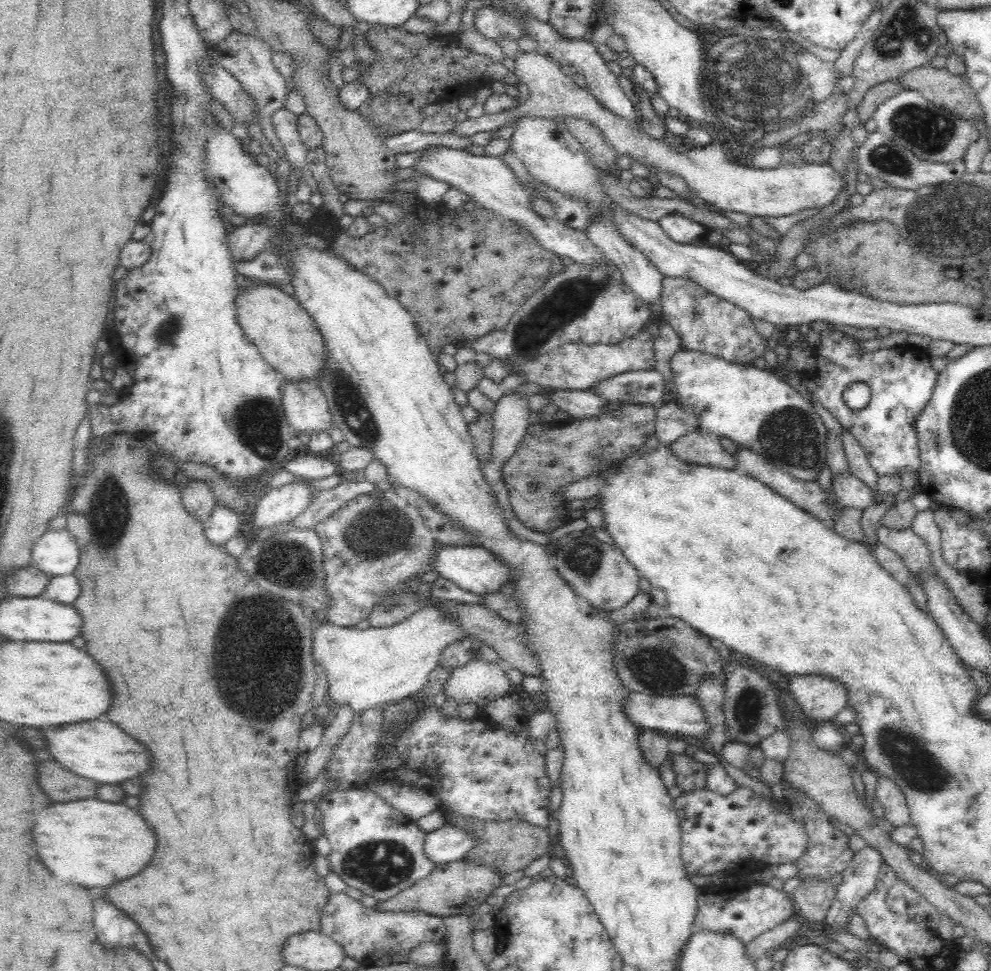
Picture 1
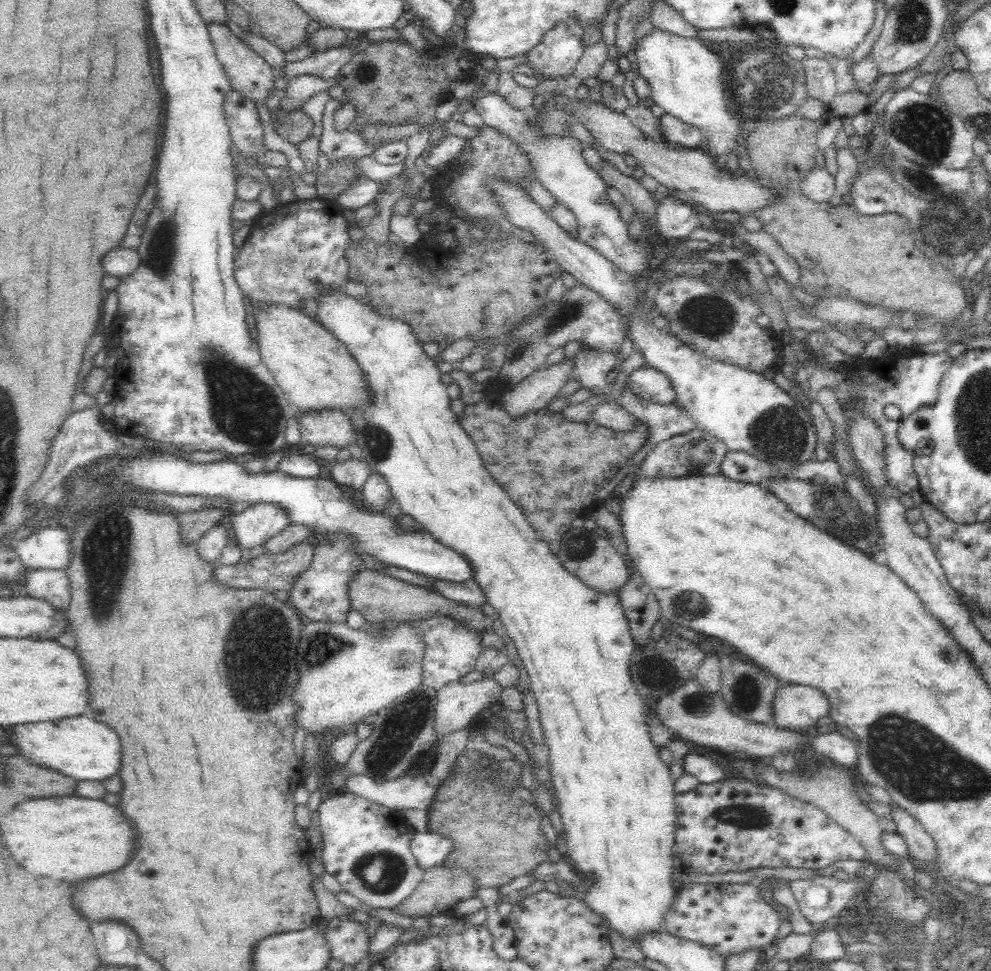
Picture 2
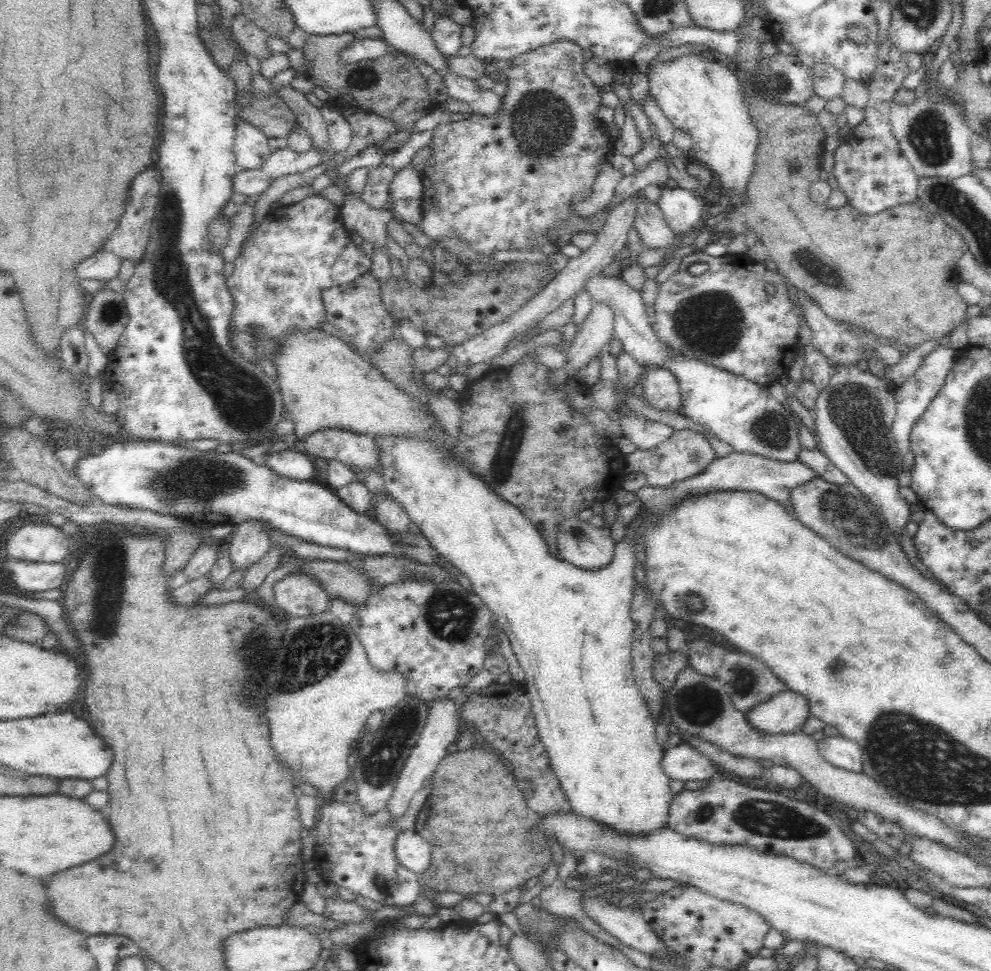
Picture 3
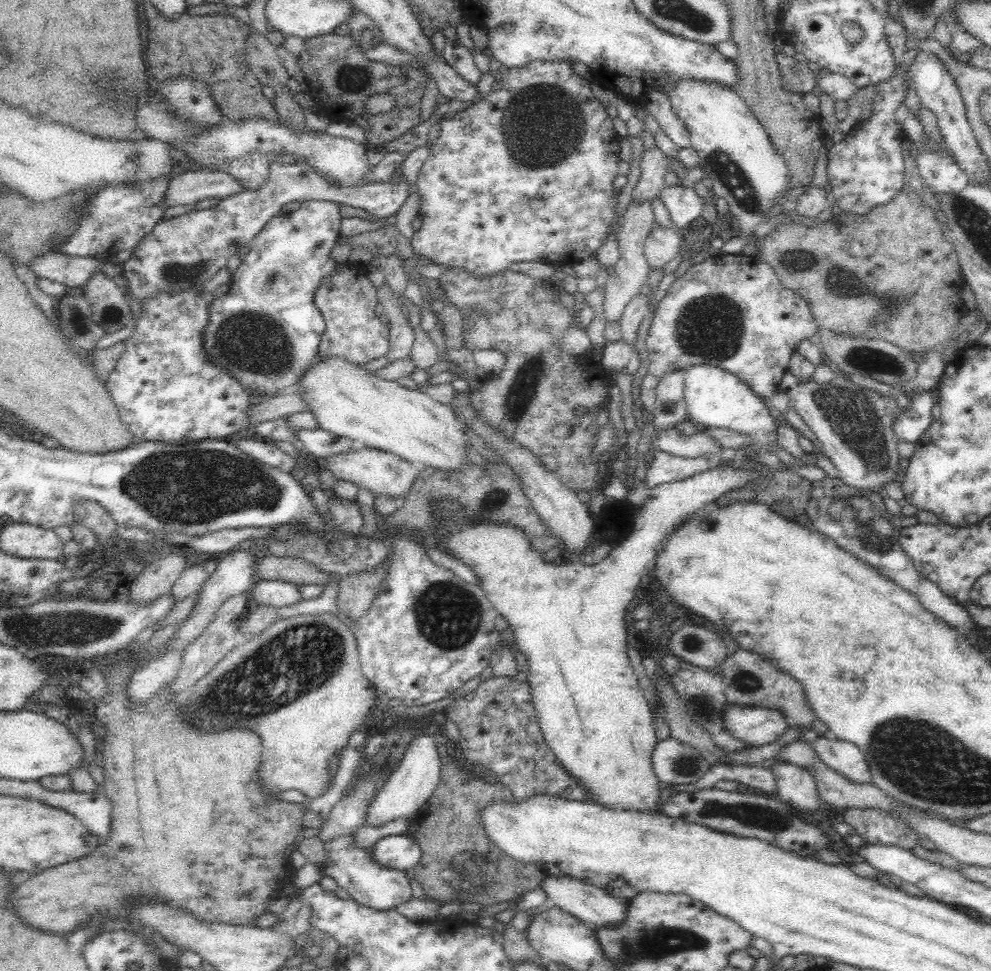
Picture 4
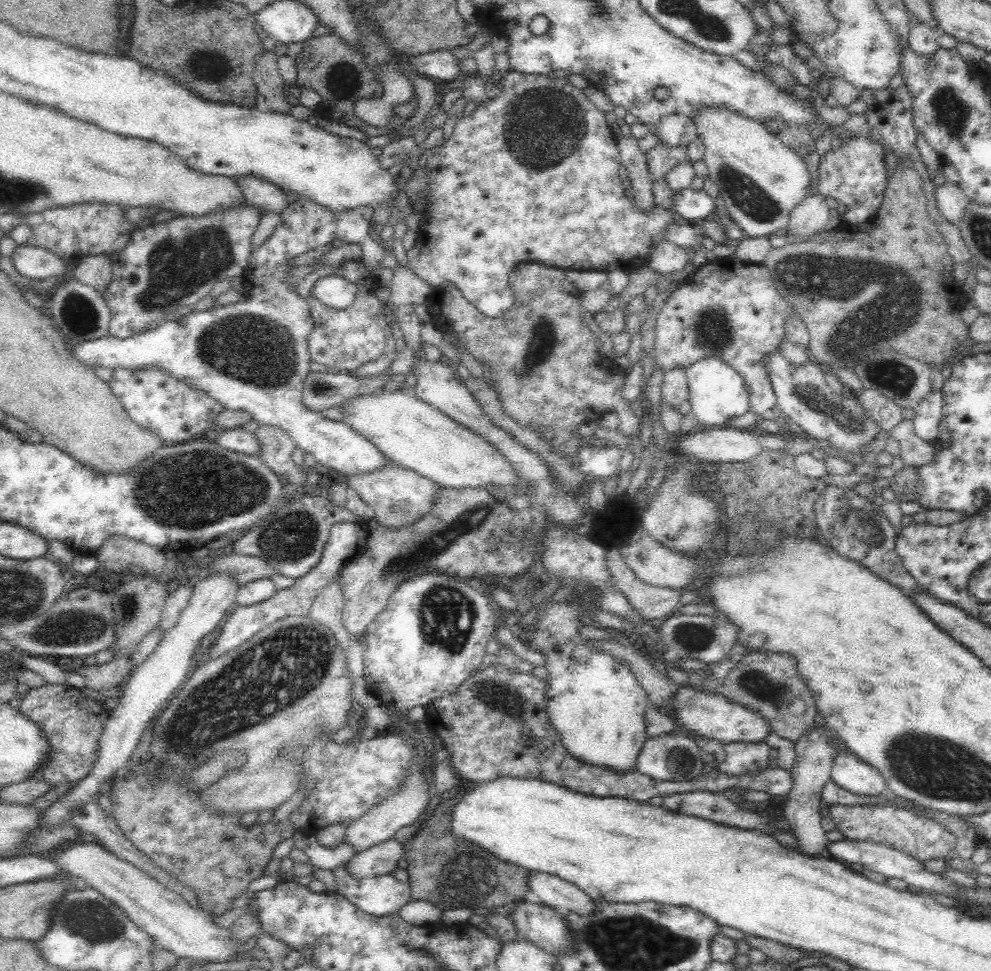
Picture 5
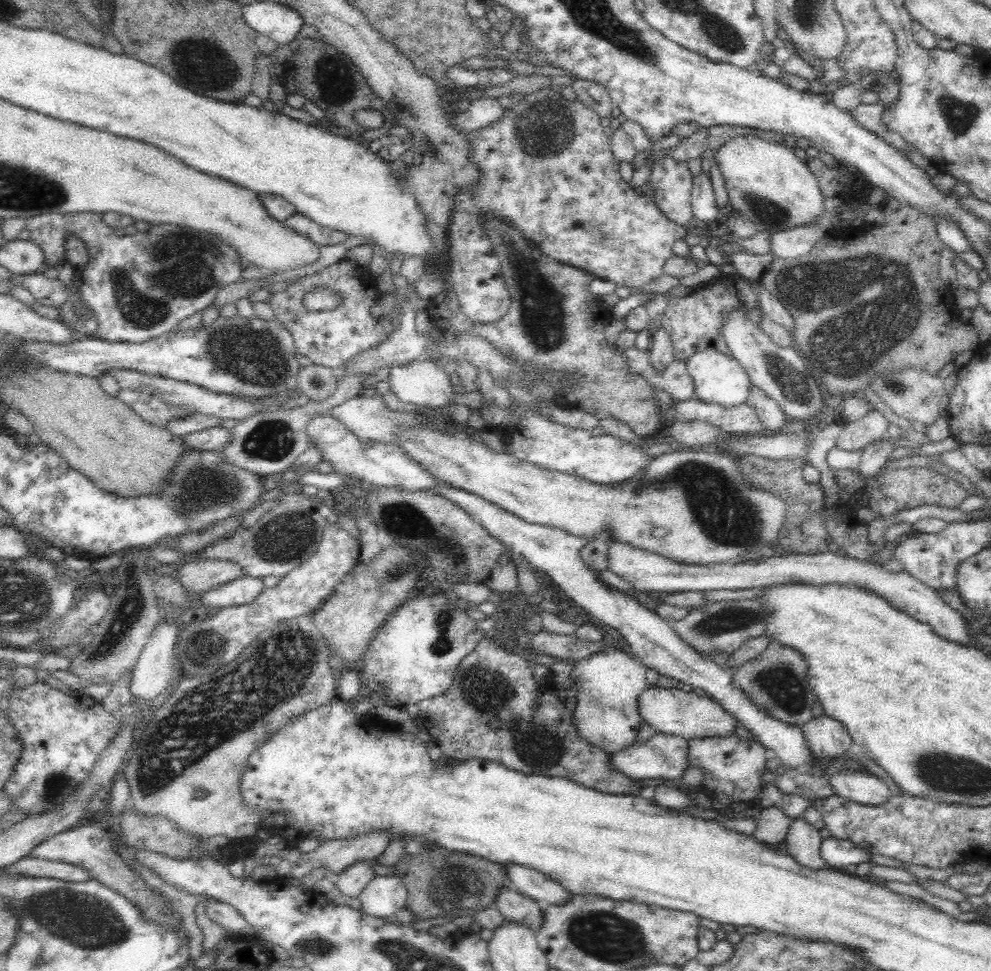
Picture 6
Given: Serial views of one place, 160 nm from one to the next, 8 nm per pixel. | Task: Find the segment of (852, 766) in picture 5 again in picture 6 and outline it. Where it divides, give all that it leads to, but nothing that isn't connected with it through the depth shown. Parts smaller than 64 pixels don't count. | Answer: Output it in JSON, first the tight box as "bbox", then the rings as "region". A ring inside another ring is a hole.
{"bbox":[829,772,891,806],"region":[[[844,772],[829,778],[834,795],[864,806],[878,806],[891,798],[890,789],[882,779],[865,772]]]}

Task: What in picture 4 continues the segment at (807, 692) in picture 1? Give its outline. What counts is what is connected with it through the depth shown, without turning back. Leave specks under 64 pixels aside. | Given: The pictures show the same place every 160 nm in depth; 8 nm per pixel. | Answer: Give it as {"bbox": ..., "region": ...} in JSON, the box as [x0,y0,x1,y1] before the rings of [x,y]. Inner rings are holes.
{"bbox":[723,703,787,747],"region":[[[728,703],[723,711],[723,722],[733,738],[750,747],[778,741],[787,731],[782,712],[745,705]]]}

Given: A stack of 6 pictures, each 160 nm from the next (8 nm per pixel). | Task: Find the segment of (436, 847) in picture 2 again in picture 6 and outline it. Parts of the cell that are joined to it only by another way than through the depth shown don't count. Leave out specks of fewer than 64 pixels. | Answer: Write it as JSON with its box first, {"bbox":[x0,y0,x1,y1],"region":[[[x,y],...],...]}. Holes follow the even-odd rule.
{"bbox":[334,859,378,898],"region":[[[376,859],[360,861],[348,867],[345,871],[339,872],[338,876],[334,879],[338,890],[346,897],[359,898],[360,893],[375,876],[372,869],[372,865],[375,863],[378,863]]]}

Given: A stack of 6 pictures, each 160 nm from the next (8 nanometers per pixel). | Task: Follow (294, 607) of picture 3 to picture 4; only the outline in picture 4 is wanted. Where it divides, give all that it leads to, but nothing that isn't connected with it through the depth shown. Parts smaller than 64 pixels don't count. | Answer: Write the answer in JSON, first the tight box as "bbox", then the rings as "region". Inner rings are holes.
{"bbox":[248,580,302,608],"region":[[[271,580],[256,581],[249,589],[248,596],[253,606],[270,605],[276,608],[302,600],[295,584]]]}

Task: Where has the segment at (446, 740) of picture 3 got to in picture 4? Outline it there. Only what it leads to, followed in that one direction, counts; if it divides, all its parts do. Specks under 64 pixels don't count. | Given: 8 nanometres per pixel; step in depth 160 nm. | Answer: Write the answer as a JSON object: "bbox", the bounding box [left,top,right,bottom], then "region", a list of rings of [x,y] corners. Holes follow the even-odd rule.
{"bbox":[362,734,441,828],"region":[[[426,734],[426,736],[418,736],[416,740],[412,740],[412,744],[407,748],[398,768],[392,772],[388,781],[370,800],[362,828],[364,825],[380,828],[381,824],[399,822],[400,819],[406,819],[408,822],[412,816],[416,816],[416,813],[428,802],[438,786],[441,766],[436,746],[434,746],[434,736]]]}

